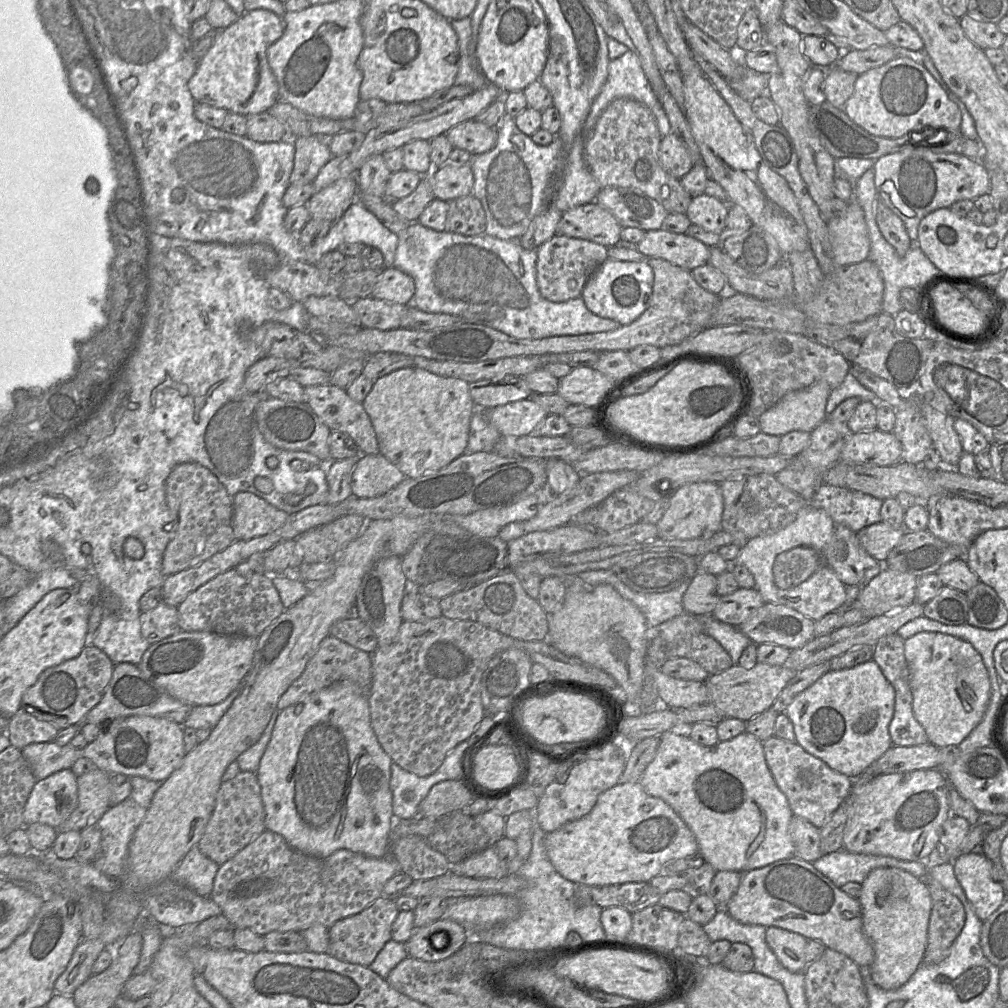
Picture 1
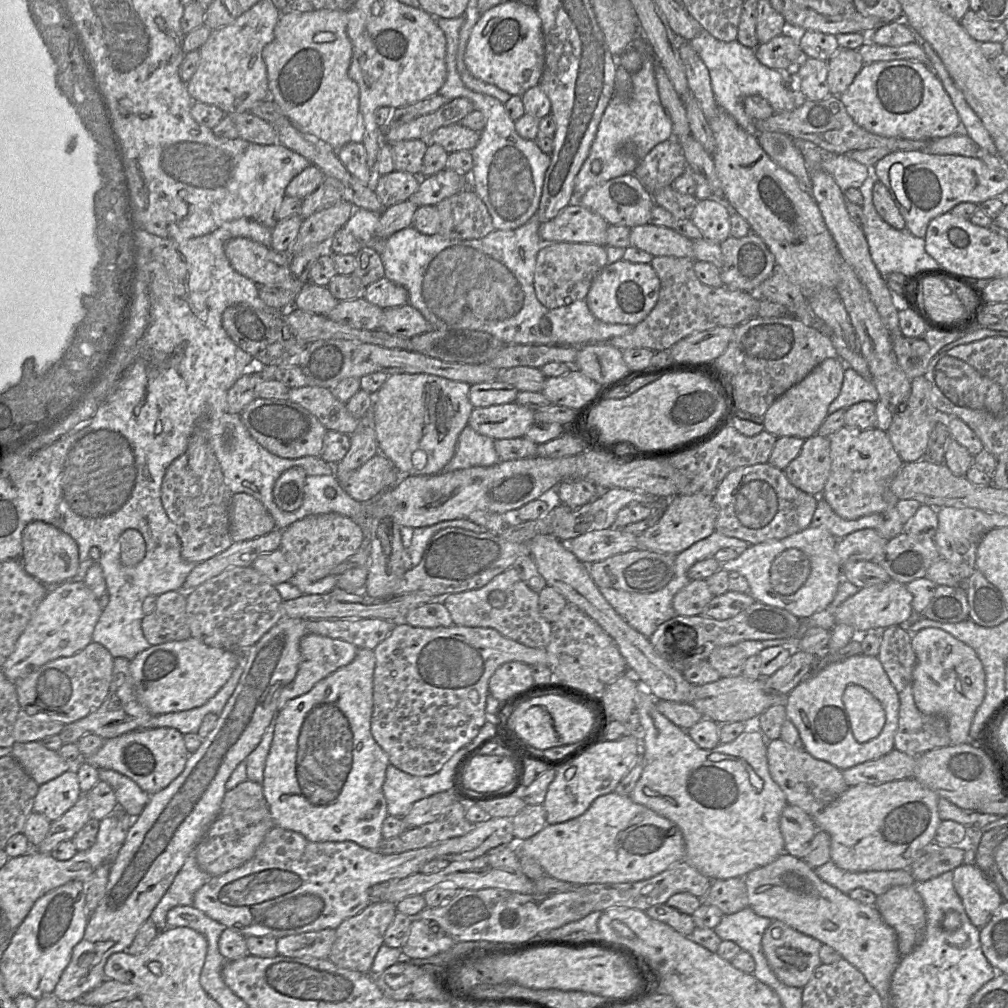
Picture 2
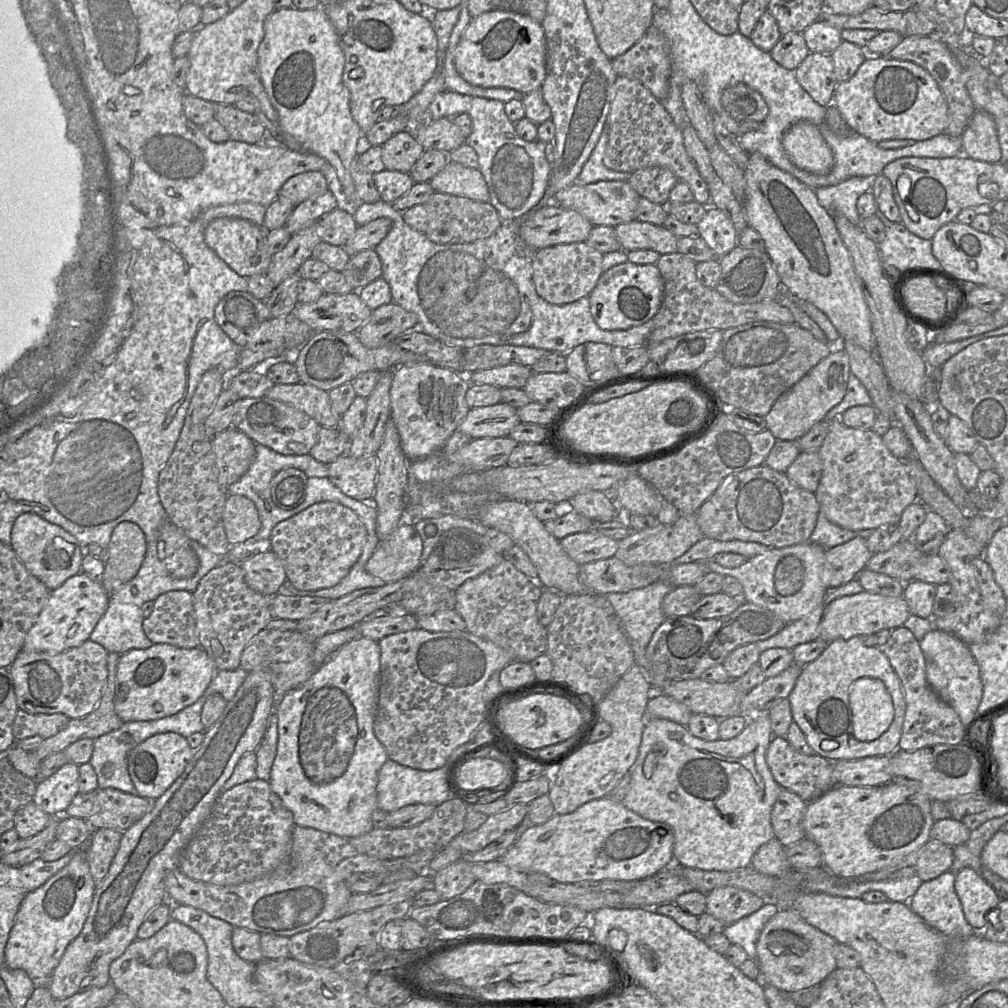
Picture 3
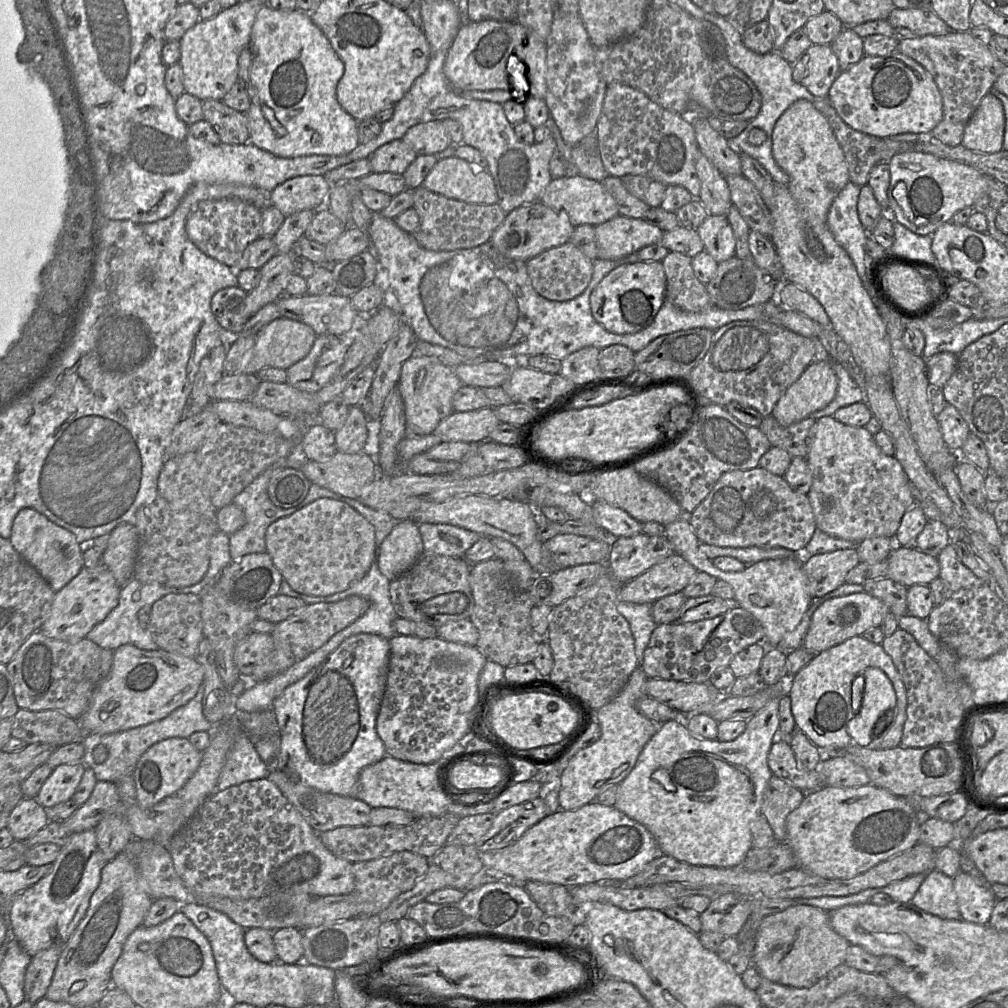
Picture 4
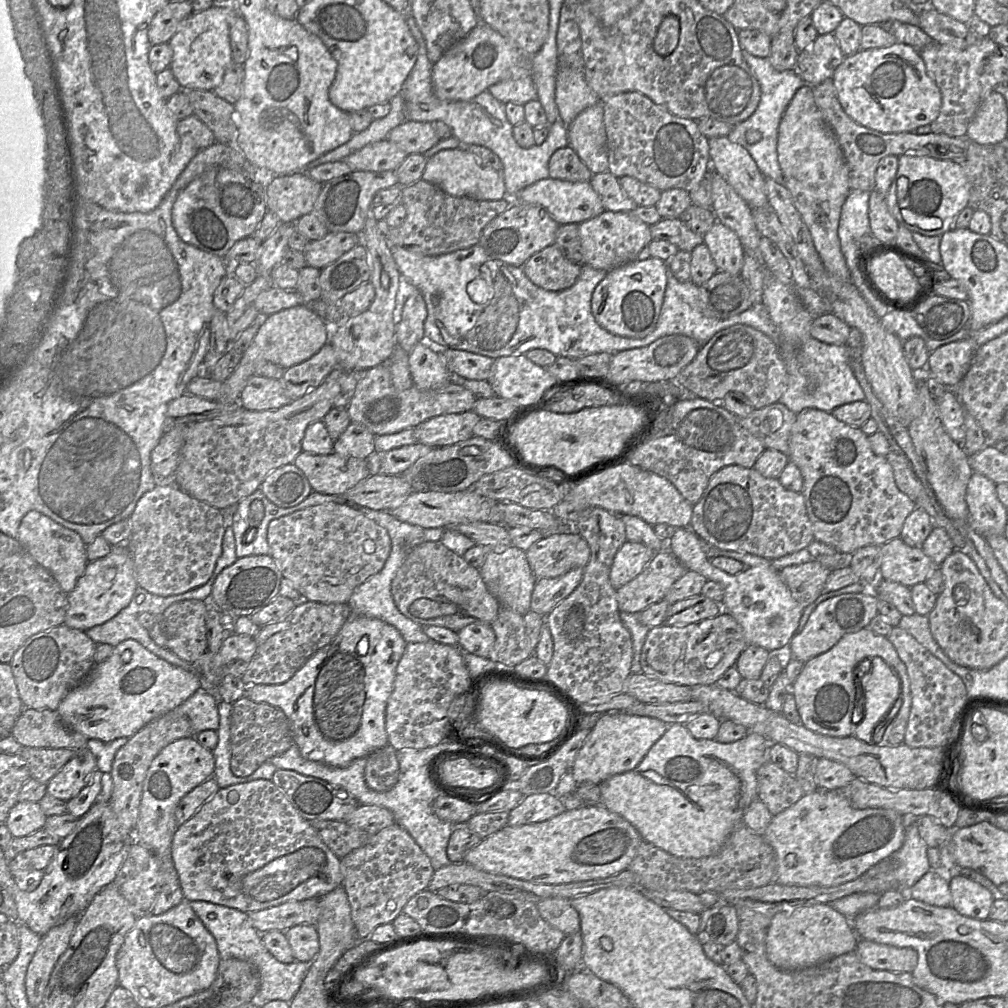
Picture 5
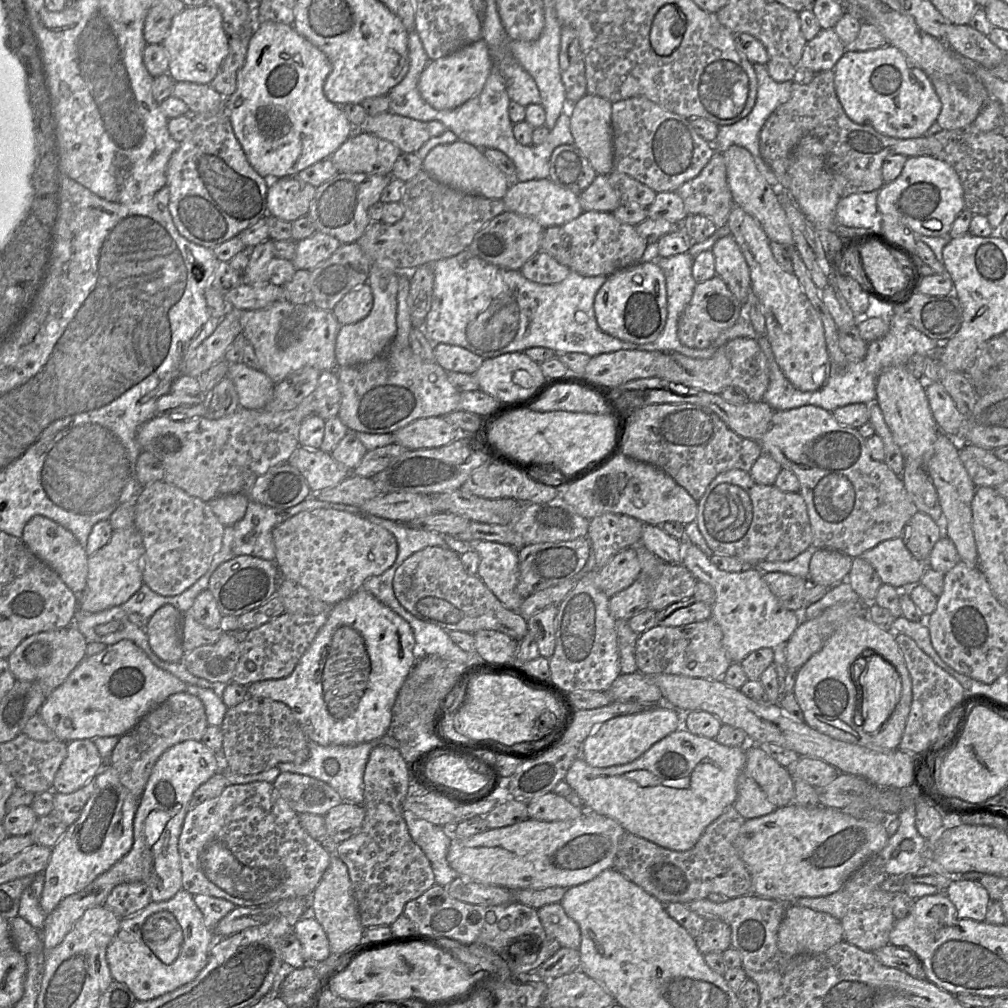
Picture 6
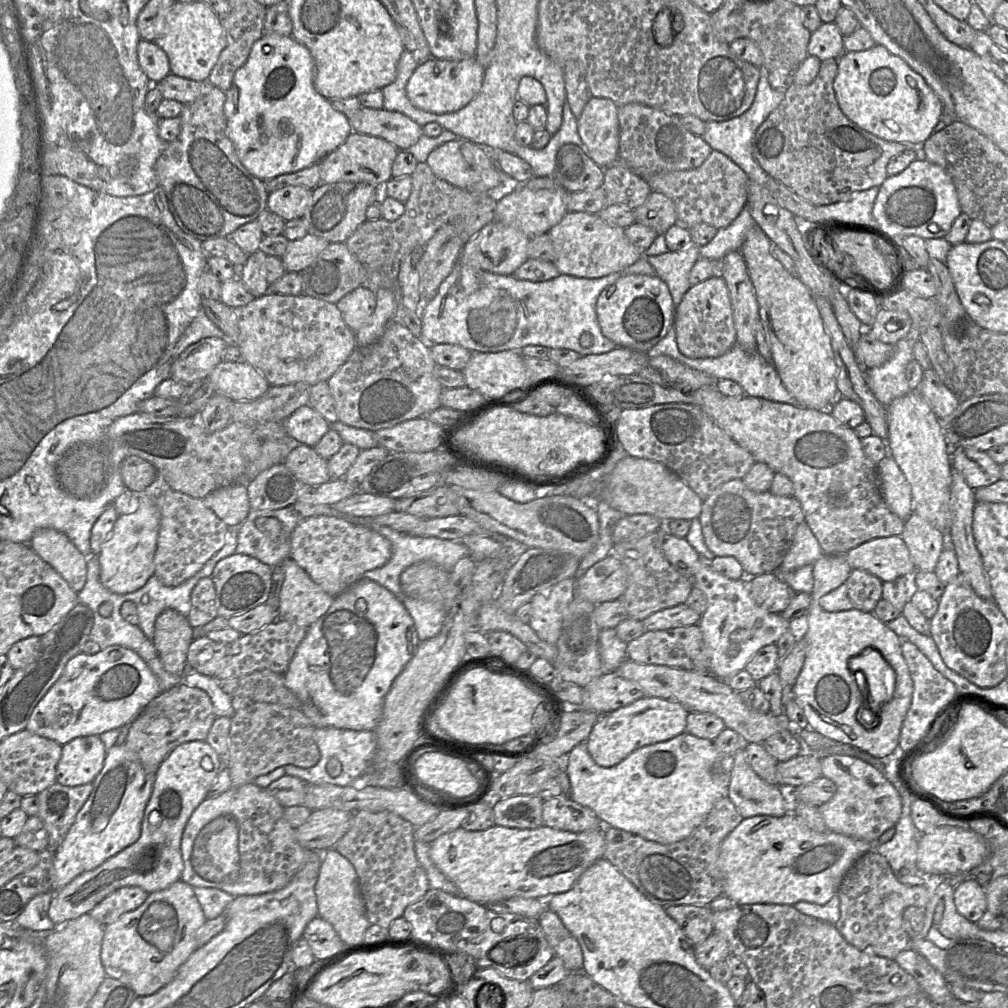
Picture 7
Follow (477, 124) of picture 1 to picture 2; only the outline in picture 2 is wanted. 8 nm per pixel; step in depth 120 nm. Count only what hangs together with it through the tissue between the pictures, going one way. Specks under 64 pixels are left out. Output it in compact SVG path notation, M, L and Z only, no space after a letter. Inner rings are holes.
M460 123L440 127L428 139L428 143L442 146L449 154L461 150L472 151L478 144L480 133Z

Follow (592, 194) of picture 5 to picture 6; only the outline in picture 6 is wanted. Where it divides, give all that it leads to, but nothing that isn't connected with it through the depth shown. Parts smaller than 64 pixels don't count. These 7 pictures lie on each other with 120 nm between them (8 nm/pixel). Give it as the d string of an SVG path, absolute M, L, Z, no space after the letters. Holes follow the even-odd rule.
M549 178L525 182L513 181L502 200L507 211L529 217L538 222L544 229L552 226L562 227L583 212L579 193L564 189Z

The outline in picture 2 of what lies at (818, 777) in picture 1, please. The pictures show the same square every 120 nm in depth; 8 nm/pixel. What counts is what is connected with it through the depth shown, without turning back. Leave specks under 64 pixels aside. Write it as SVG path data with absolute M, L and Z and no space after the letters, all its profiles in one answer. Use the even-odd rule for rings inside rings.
M780 738L767 742L767 760L769 773L785 793L788 804L801 808L810 816L818 814L848 788L843 770L813 757L804 748L791 746Z

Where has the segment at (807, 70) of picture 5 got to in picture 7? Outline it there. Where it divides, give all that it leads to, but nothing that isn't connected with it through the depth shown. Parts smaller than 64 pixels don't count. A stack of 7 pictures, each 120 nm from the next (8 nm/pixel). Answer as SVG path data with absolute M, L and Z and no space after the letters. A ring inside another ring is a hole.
M834 22L822 23L811 33L807 47L808 55L817 57L822 62L838 59L844 52L844 37Z

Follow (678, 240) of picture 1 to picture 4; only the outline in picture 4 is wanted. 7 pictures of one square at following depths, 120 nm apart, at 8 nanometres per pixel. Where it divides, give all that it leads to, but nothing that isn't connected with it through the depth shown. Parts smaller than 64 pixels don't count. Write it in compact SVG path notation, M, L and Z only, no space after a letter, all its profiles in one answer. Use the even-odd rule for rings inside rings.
M619 214L595 226L598 259L623 261L646 246L661 243L663 233L644 219Z

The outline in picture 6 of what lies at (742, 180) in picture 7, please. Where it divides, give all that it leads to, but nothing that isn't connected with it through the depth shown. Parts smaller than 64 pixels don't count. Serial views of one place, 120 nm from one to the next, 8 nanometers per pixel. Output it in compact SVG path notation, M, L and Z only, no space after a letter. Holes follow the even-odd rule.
M716 152L702 171L682 184L676 192L683 200L687 214L705 216L717 228L727 225L734 201L721 152Z

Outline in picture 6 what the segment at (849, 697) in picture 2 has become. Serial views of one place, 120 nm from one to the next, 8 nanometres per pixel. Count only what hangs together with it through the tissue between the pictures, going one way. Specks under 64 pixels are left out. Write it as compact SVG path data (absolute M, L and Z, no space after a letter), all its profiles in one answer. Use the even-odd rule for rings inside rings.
M868 653L865 657L866 666L860 674L863 691L861 728L866 733L875 733L893 713L900 676L880 655Z

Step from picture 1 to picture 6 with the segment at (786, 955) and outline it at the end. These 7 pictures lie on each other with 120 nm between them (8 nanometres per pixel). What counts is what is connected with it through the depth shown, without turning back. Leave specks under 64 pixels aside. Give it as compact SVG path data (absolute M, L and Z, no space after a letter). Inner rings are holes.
M789 905L778 928L778 948L786 954L822 953L844 940L839 919L808 907Z

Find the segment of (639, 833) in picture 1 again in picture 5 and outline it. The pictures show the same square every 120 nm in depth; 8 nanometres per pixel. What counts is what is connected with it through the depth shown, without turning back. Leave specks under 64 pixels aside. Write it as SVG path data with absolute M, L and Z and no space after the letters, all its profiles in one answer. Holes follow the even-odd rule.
M603 805L587 806L566 810L543 822L522 826L506 825L470 849L465 854L464 862L491 874L534 884L567 884L607 878L626 870L642 841L638 831L620 815L607 810Z

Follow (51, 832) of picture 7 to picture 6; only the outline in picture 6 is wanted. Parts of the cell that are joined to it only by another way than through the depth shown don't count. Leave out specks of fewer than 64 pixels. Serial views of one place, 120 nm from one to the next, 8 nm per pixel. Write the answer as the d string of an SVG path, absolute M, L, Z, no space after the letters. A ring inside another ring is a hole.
M96 776L74 793L54 793L54 807L50 815L56 817L68 827L71 826L79 818L95 787Z

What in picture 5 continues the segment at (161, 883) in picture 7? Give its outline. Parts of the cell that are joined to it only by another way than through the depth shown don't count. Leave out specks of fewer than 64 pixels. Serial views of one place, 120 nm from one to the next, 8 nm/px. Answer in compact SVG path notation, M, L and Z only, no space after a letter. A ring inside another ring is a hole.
M186 737L165 746L153 759L146 773L133 842L150 850L160 863L163 886L150 909L149 913L153 915L161 915L185 900L172 858L172 839L178 828L175 811L188 792L213 777L214 761L211 750L203 747L195 737ZM71 917L64 923L53 927L44 936L29 963L25 986L31 1007L40 1007L51 973L69 945L78 917Z

